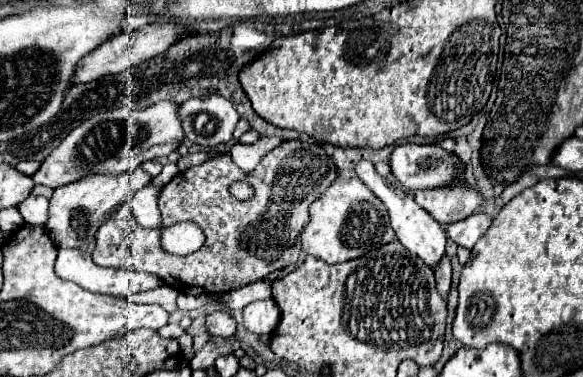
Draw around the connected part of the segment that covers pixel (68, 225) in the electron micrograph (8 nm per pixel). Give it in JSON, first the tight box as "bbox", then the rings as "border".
{"bbox":[45,167,152,247],"border":[[[139,167],[119,177],[89,175],[71,185],[55,189],[53,197],[49,199],[49,219],[45,223],[49,237],[57,247],[85,247],[89,241],[93,241],[95,231],[111,217],[115,207],[127,203],[133,197],[133,193],[147,185],[151,179],[152,177]]]}

